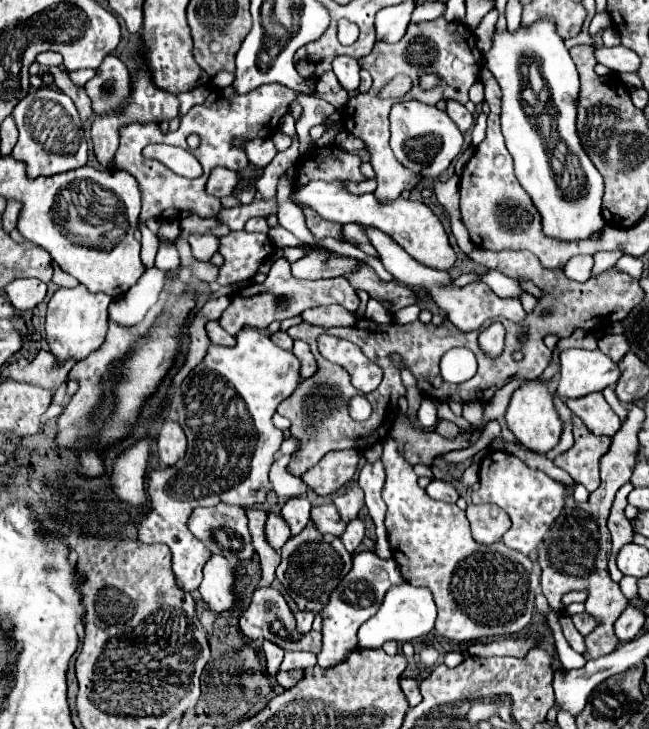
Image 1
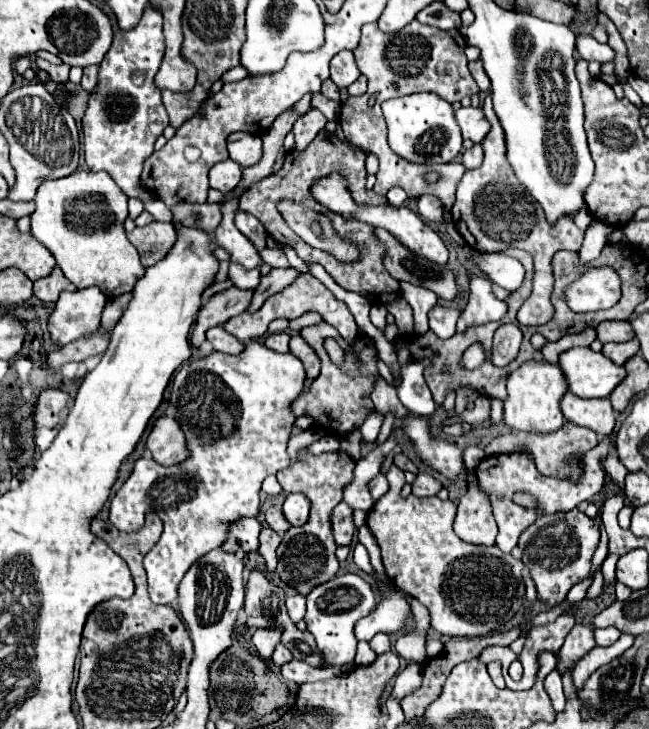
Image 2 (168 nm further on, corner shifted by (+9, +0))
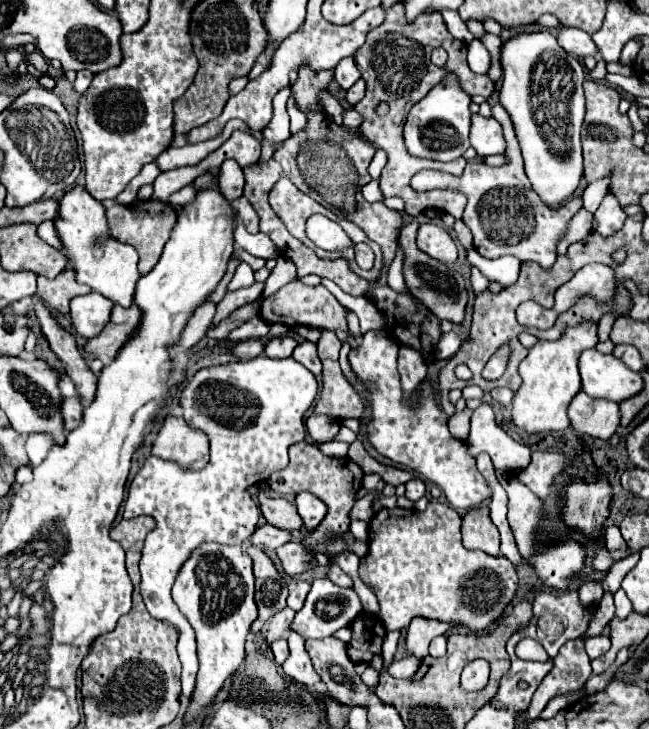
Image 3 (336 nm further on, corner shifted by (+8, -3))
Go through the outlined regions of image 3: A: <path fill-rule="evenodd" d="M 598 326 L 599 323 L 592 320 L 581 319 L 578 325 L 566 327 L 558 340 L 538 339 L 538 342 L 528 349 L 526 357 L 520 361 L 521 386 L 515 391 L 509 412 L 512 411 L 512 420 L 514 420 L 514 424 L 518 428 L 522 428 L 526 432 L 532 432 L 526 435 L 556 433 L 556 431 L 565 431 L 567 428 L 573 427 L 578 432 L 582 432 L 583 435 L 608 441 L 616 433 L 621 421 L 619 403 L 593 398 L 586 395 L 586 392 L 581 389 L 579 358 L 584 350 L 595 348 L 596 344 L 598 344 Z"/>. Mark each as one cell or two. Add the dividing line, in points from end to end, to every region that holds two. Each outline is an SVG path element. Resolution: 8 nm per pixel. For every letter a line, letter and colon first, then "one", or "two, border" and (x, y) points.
A: two, border (580, 388), (569, 402), (567, 408), (567, 416), (571, 426)

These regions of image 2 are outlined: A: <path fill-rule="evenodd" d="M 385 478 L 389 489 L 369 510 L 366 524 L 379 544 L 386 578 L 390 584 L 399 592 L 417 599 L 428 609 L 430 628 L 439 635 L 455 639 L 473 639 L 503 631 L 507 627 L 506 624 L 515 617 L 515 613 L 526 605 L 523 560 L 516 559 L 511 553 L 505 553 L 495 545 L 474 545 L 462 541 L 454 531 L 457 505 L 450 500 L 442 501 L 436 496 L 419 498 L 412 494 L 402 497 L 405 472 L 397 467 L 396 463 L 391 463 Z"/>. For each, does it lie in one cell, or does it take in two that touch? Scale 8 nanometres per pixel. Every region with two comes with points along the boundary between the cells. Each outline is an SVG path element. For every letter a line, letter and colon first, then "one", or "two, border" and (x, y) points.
A: one

